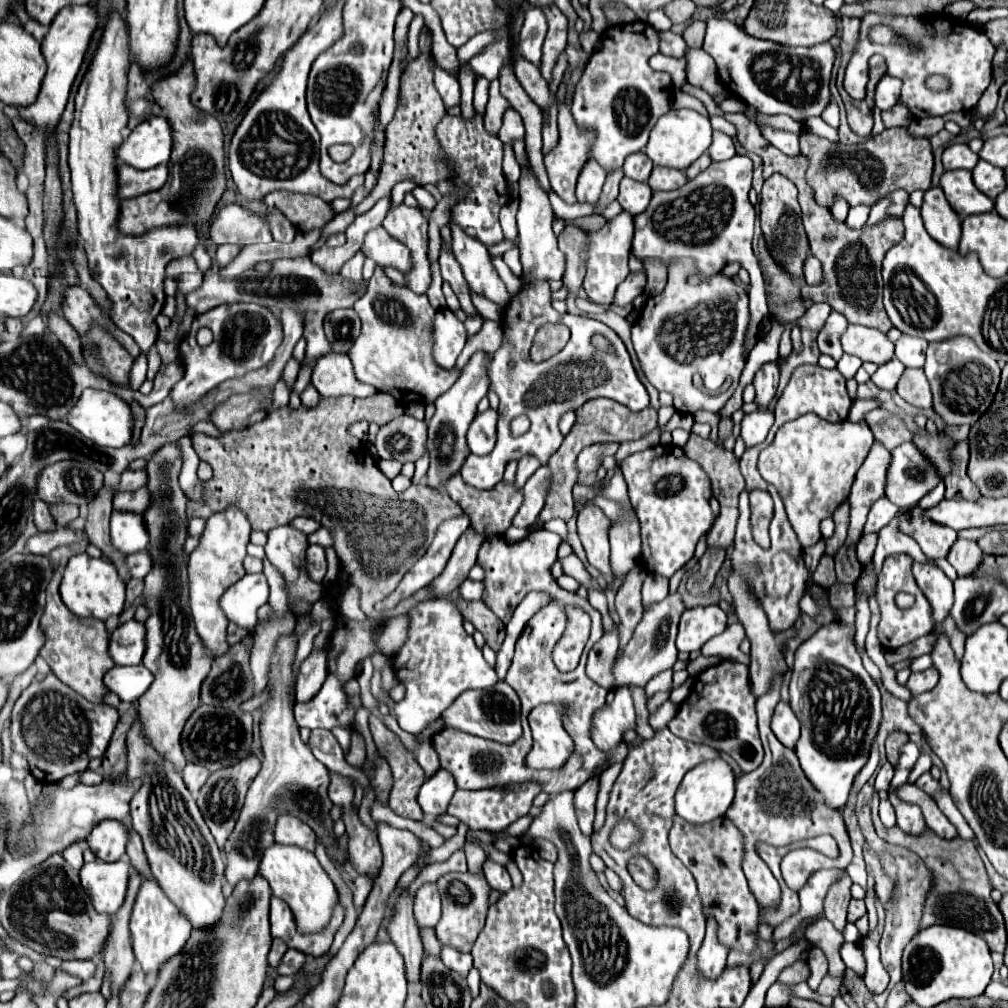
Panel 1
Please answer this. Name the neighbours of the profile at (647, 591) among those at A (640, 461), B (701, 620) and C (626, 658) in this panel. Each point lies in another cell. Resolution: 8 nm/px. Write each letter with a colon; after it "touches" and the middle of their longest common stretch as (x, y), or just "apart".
A: touches (658, 574)
B: apart
C: touches (658, 601)

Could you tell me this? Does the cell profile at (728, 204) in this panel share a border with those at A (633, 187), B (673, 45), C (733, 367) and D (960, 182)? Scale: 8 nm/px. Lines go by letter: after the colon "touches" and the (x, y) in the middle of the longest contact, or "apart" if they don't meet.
A: touches (646, 207)
B: apart
C: touches (748, 321)
D: apart

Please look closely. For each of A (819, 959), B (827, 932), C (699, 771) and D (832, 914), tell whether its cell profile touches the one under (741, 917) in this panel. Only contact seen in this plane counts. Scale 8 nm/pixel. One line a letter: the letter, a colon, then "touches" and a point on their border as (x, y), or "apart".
A: apart
B: apart
C: touches (697, 823)
D: apart

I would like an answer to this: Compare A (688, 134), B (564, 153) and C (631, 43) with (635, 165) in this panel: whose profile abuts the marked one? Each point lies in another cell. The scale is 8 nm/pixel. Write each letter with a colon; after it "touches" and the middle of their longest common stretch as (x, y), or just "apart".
A: touches (649, 158)
B: apart
C: touches (629, 154)

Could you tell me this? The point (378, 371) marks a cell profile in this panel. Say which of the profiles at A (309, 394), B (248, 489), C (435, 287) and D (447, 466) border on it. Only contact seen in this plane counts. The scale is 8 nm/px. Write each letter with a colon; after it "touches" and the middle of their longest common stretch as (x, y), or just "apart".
A: apart
B: touches (385, 393)
C: touches (430, 303)
D: touches (451, 386)

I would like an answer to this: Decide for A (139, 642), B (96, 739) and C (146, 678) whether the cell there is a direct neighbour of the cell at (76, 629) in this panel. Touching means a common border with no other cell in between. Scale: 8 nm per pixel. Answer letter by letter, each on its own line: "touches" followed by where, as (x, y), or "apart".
A: touches (109, 652)
B: touches (74, 689)
C: touches (103, 678)

